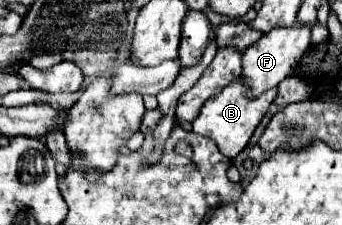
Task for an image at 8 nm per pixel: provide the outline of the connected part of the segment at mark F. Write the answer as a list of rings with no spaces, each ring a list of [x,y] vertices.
[[[294,23],[290,27],[276,27],[276,29],[270,29],[268,33],[264,33],[260,41],[256,41],[254,45],[250,45],[244,51],[242,79],[252,85],[254,95],[260,95],[260,93],[276,87],[282,79],[286,79],[292,73],[294,65],[298,65],[300,57],[304,57],[304,53],[310,49],[310,33],[312,33],[312,25]]]

